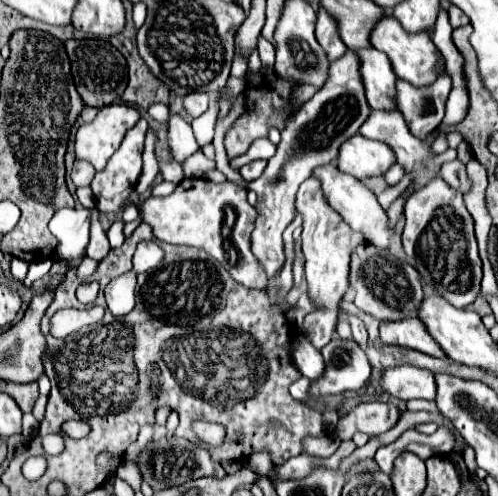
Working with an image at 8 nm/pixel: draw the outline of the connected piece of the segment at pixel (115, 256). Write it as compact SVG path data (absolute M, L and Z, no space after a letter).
M140 223L140 225L136 227L136 231L124 241L124 245L122 245L120 249L110 249L110 253L98 263L98 269L96 269L96 273L94 273L94 279L100 283L100 293L98 293L98 299L96 299L98 305L106 307L102 289L104 289L106 283L110 283L116 275L126 273L126 271L132 269L132 255L134 255L134 249L136 249L136 245L138 245L140 241L144 241L144 239L156 239L156 237L152 235L152 229L150 229L150 227L144 227L144 223Z

